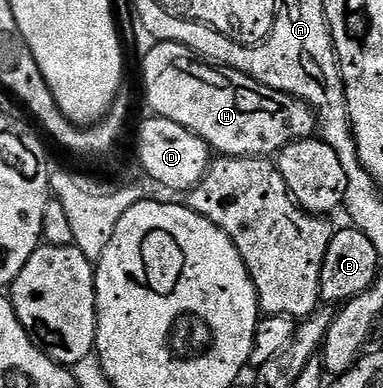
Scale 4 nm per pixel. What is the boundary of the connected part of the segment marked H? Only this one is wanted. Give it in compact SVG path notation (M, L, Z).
M156 42L144 54L144 94L148 97L148 106L153 115L157 118L174 120L174 124L182 124L190 132L198 135L207 146L212 147L217 155L227 156L230 158L259 158L261 156L276 156L284 146L289 146L292 142L297 142L299 138L311 138L317 133L318 119L315 110L311 106L296 98L292 94L287 94L281 90L270 88L258 80L254 80L250 75L244 74L241 70L234 70L231 66L219 67L215 64L209 64L205 59L196 55L190 48L186 48L177 42Z

